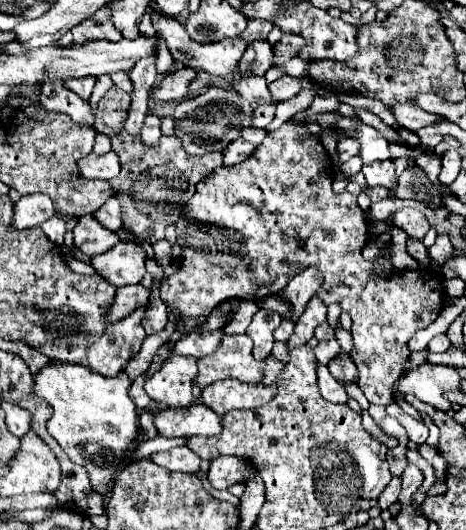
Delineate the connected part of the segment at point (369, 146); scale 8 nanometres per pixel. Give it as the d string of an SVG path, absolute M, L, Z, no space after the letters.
M357 117L343 119L341 127L345 127L347 131L353 131L353 139L361 143L361 159L365 165L369 165L373 161L391 159L389 143L383 139L383 135L377 129L361 123Z

